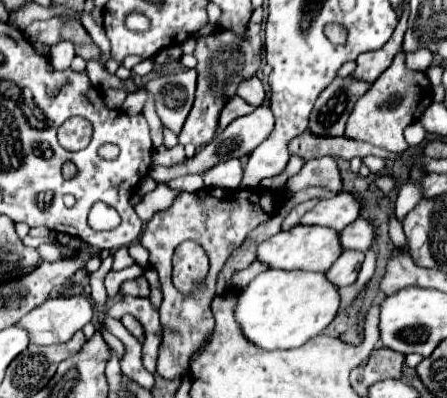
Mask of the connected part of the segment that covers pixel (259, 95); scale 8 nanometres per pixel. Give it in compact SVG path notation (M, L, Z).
M258 76L250 78L250 80L244 80L240 86L238 86L238 96L244 98L246 102L250 102L252 106L258 106L258 104L264 104L264 98L266 98L266 90L264 90L264 84Z

